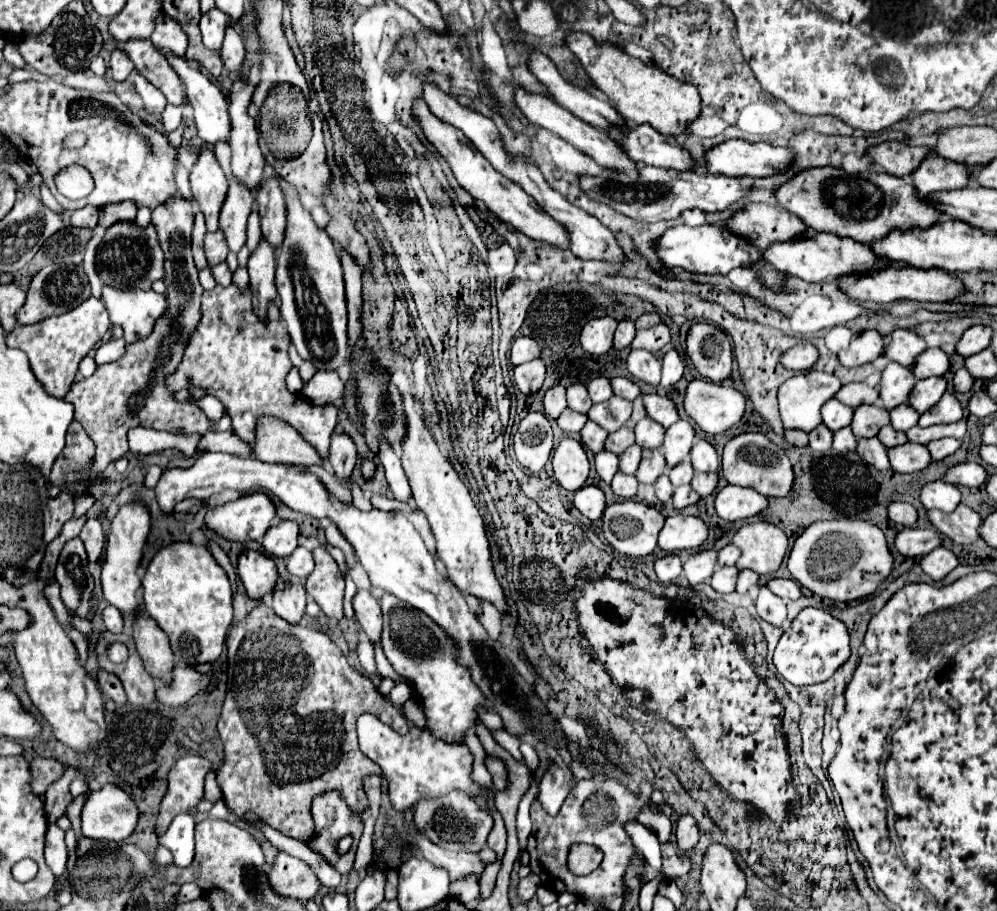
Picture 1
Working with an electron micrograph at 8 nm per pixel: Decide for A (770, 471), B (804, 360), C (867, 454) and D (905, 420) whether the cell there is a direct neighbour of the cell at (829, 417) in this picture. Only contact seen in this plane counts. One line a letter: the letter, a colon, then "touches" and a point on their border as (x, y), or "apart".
A: apart
B: apart
C: apart
D: apart

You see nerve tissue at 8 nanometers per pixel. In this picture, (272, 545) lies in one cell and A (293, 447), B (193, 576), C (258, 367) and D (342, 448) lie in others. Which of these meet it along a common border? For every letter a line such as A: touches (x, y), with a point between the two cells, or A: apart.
A: apart
B: apart
C: apart
D: apart

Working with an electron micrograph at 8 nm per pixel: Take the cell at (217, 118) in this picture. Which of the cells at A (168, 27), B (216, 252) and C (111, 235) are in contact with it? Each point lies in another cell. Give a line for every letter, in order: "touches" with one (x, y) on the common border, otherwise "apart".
A: touches (169, 49)
B: apart
C: apart

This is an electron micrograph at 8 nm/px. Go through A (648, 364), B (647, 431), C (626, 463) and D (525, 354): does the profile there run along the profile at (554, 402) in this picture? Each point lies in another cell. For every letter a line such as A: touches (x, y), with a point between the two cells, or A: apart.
A: apart
B: apart
C: apart
D: apart

